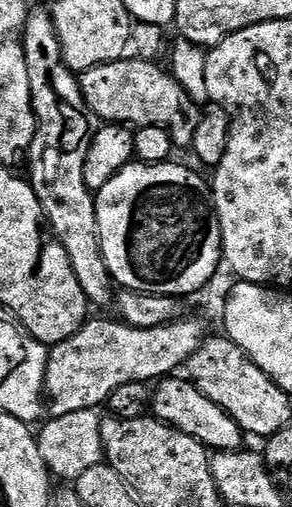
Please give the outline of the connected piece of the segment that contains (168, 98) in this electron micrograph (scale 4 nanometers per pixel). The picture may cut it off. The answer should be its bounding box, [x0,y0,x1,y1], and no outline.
[80,57,198,144]

